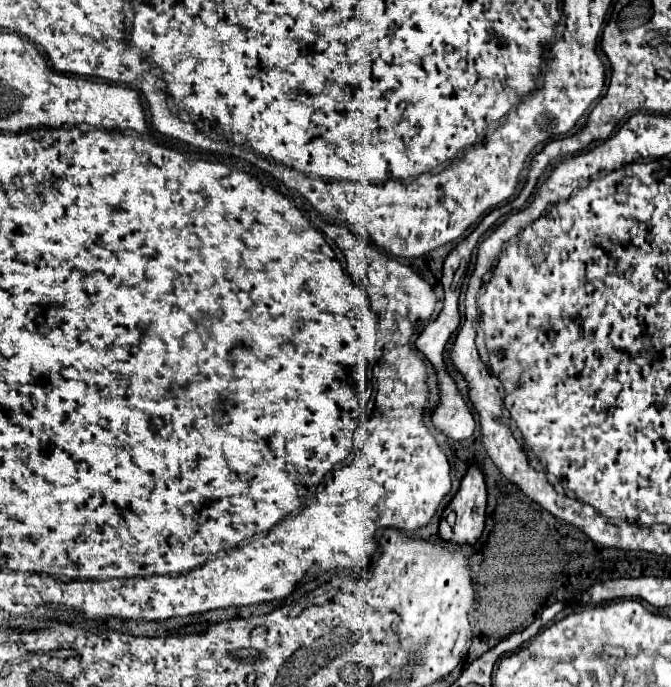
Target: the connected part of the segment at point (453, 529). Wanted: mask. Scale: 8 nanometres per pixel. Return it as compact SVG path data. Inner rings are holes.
M474 465L464 475L460 491L452 503L444 509L438 531L440 539L458 545L474 545L484 531L484 511L486 483L482 469Z

